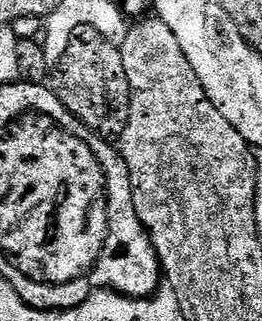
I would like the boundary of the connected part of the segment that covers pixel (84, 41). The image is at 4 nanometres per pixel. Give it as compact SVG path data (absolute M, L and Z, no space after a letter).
M75 28L64 55L53 70L52 88L66 110L75 114L87 130L99 129L104 136L118 139L124 127L128 127L130 84L128 75L124 75L122 50L94 29Z

